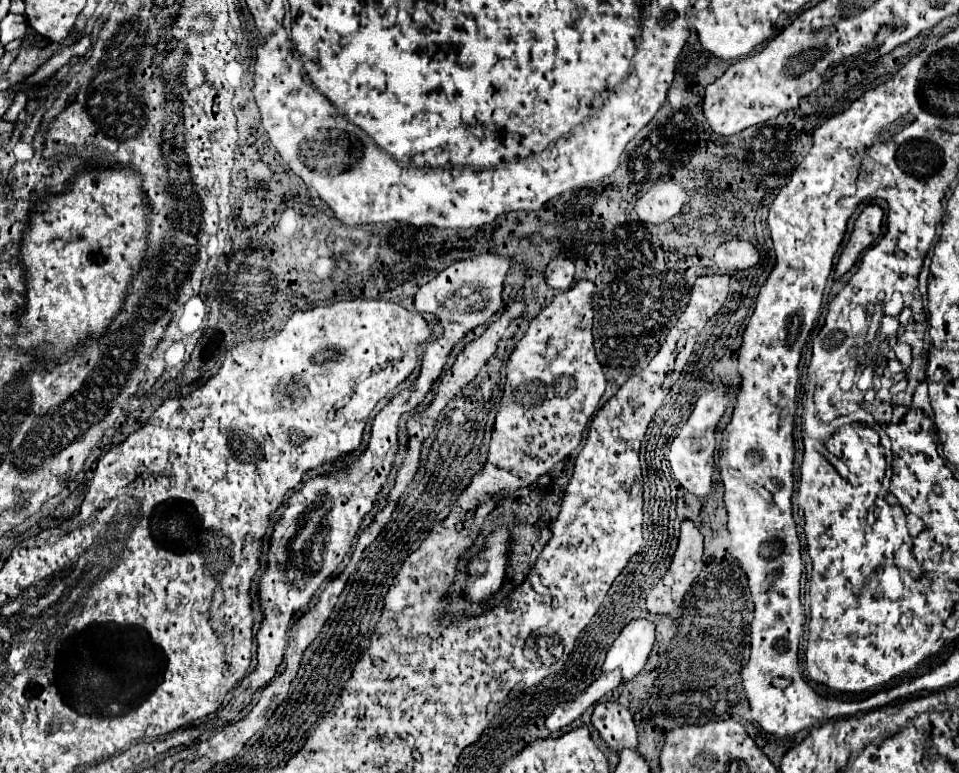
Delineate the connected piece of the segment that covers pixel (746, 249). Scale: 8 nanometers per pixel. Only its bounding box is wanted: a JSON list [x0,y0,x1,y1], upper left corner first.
[715,238,759,270]

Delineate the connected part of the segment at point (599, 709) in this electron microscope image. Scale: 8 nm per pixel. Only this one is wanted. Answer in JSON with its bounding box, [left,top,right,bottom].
[593,702,637,752]

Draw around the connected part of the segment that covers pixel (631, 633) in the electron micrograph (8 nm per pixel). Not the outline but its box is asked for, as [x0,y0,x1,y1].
[603,618,655,680]

